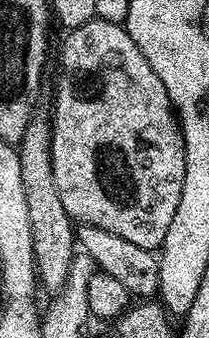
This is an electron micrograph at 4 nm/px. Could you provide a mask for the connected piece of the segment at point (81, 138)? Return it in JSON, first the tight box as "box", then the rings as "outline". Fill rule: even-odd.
{"box":[49,18,185,249],"outline":[[[96,18],[85,22],[85,26],[70,29],[66,35],[63,45],[59,48],[59,73],[55,76],[55,105],[52,106],[51,112],[49,111],[53,182],[57,182],[57,194],[61,194],[61,206],[65,206],[72,221],[97,226],[101,230],[109,230],[109,234],[117,234],[117,238],[125,238],[125,242],[133,242],[133,246],[158,249],[173,222],[177,202],[181,202],[181,186],[185,186],[185,142],[183,132],[179,129],[175,107],[171,105],[165,86],[161,86],[161,78],[153,74],[153,66],[145,62],[145,54],[137,50],[137,42],[129,38],[123,24],[114,24],[108,20]]]}

